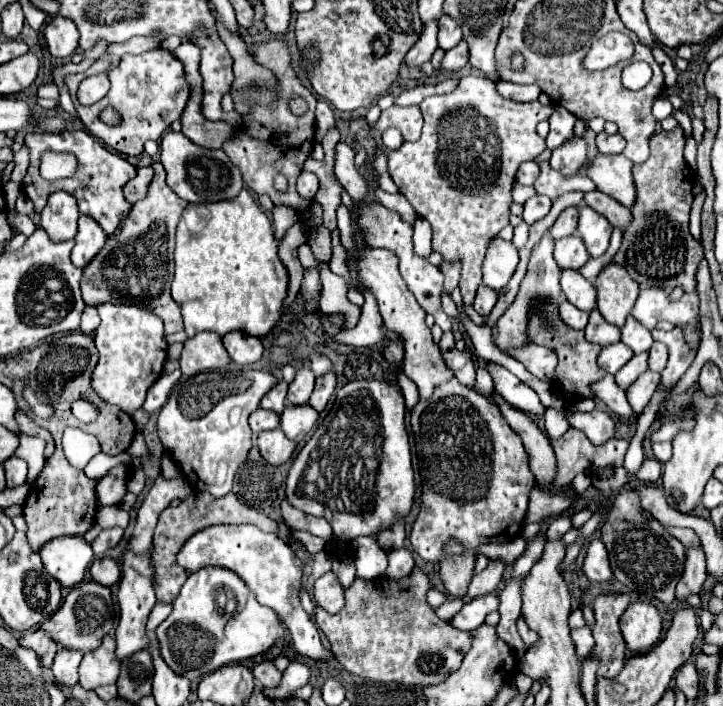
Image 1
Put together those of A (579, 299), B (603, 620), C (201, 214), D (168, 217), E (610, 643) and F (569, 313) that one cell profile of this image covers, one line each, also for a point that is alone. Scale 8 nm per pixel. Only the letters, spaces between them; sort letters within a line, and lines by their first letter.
A
B E
C
D
F

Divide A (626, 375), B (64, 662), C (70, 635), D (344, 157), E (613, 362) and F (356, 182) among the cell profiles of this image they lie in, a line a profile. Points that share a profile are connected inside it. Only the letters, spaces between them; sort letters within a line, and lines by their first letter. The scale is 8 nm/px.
A
B
C
D F
E

